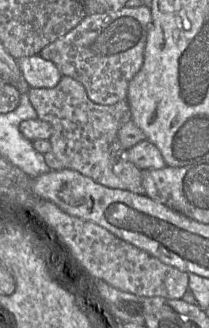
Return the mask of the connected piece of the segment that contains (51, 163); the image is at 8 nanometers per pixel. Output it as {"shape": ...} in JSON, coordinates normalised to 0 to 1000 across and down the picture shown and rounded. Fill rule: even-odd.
{"shape":[[[297,232],[258,268],[144,268],[129,287],[182,363],[234,375],[254,390],[234,424],[244,451],[211,470],[211,488],[244,518],[359,518],[507,570],[694,595],[679,564],[679,518],[593,485],[603,457],[584,451],[565,424],[569,393],[632,363],[608,302],[536,320],[459,317],[426,302],[397,259],[330,232]]]}

